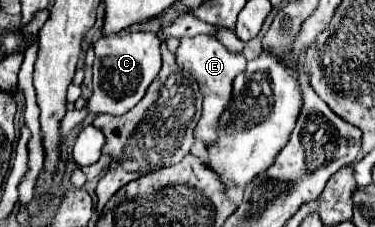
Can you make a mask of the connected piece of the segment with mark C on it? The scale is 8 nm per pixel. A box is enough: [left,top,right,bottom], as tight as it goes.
[60,32,162,136]

